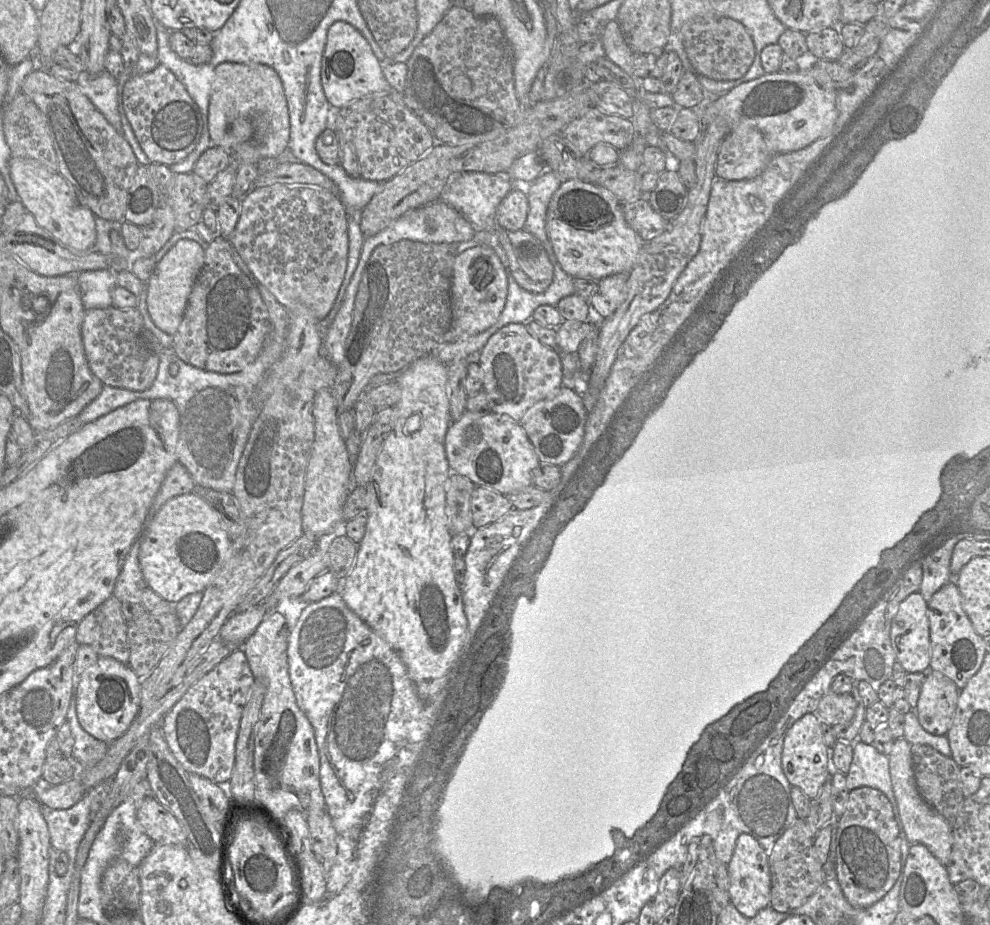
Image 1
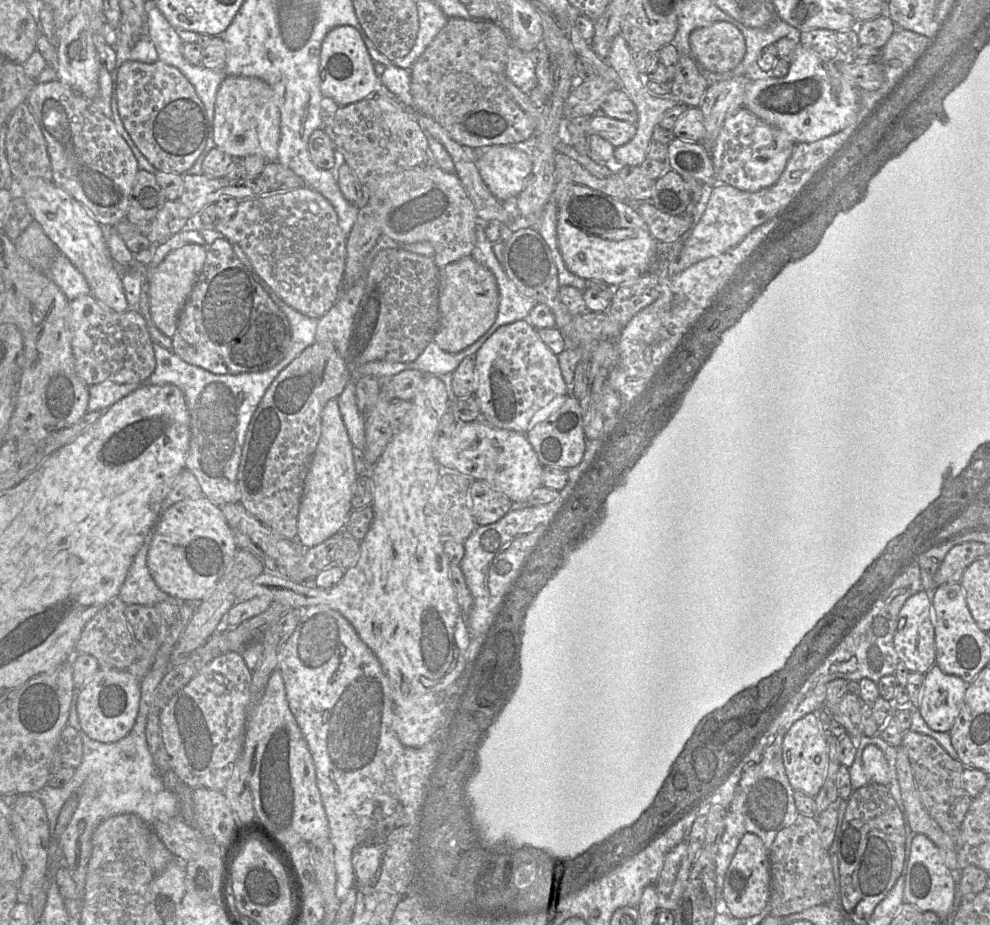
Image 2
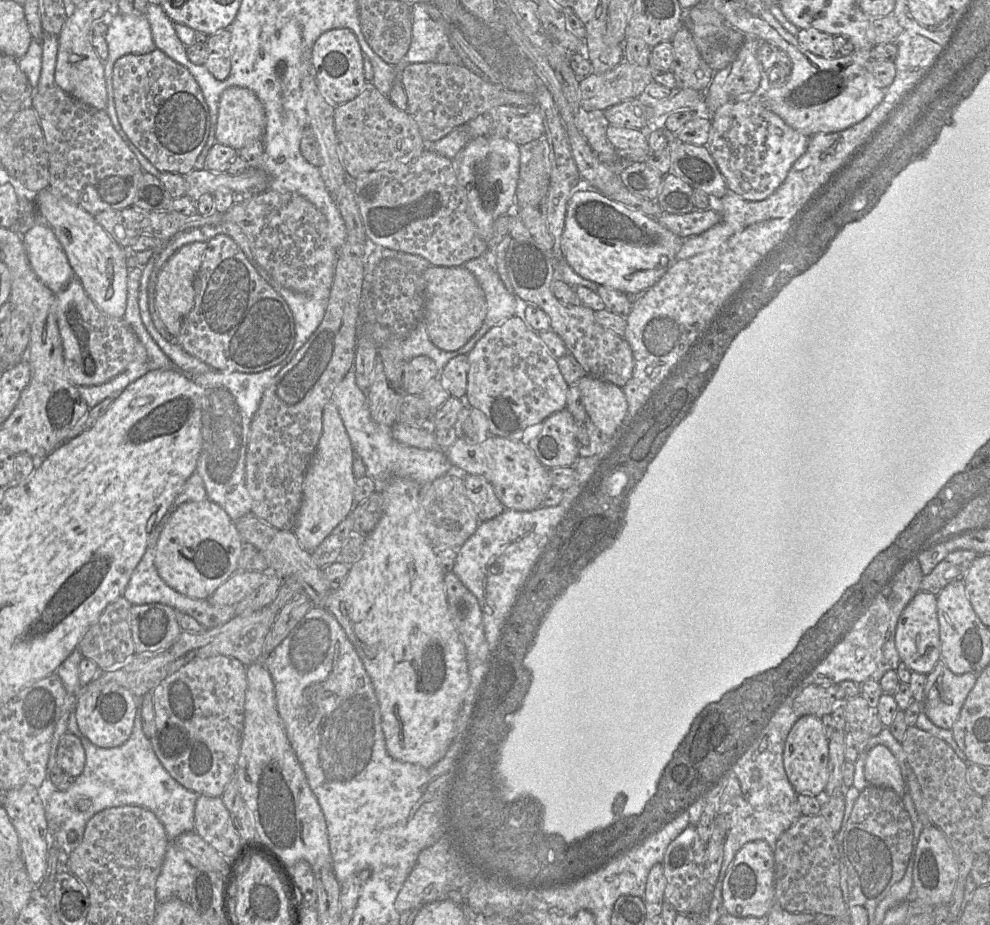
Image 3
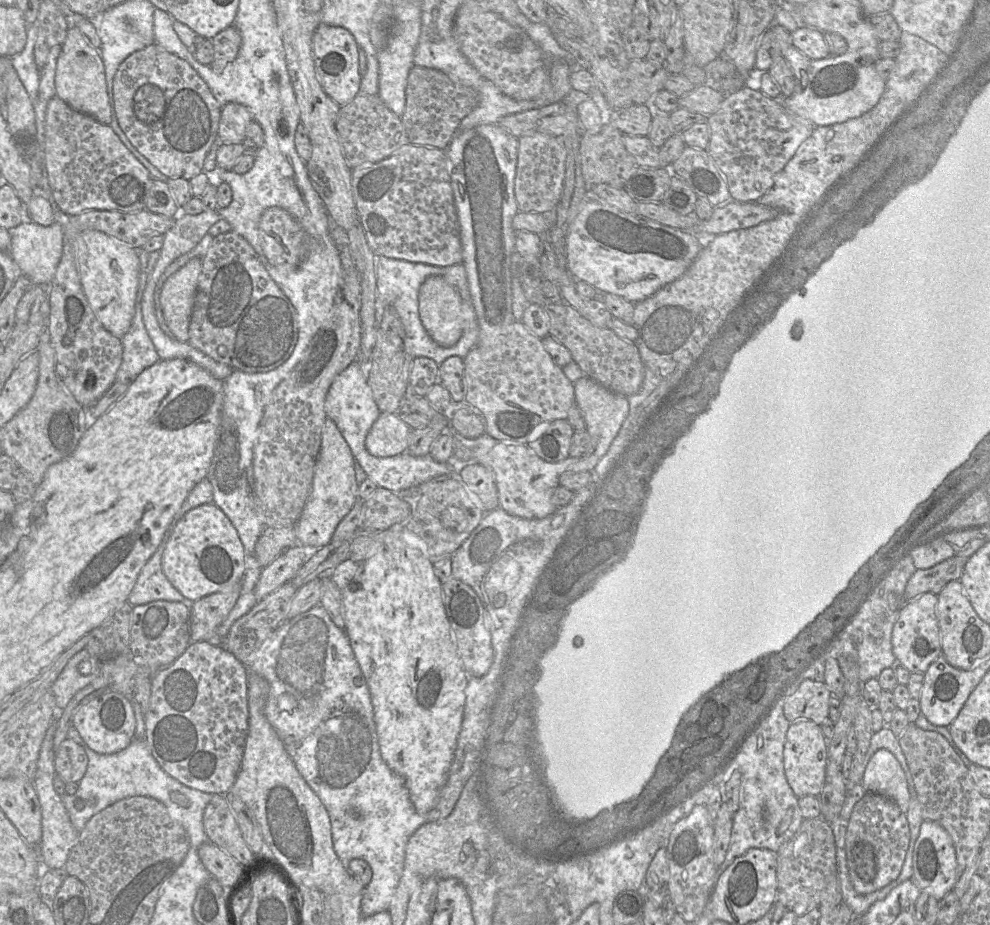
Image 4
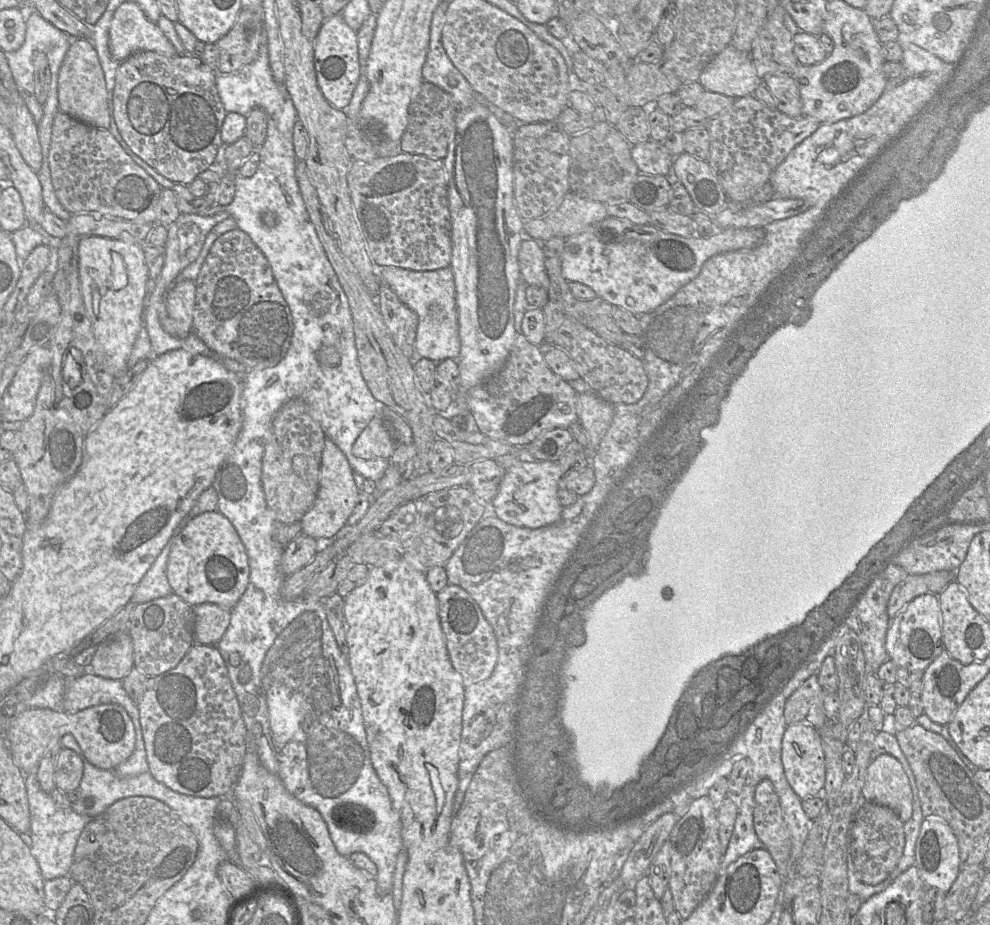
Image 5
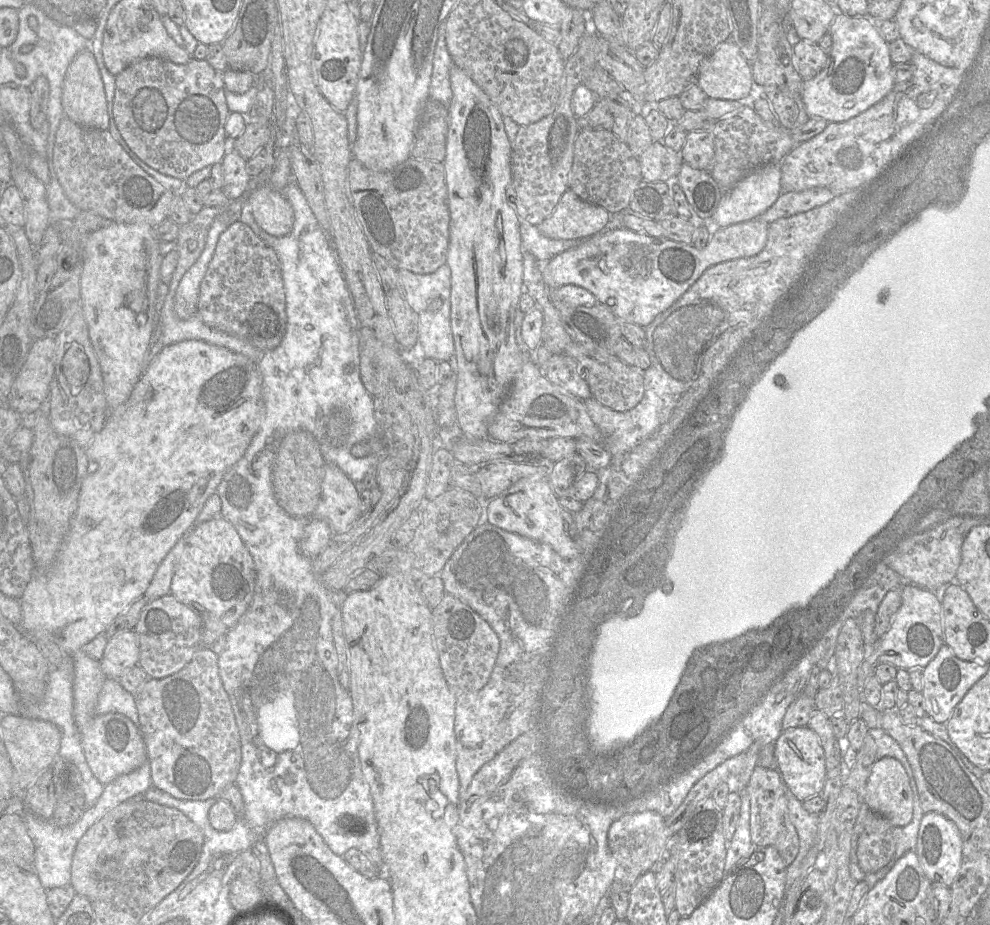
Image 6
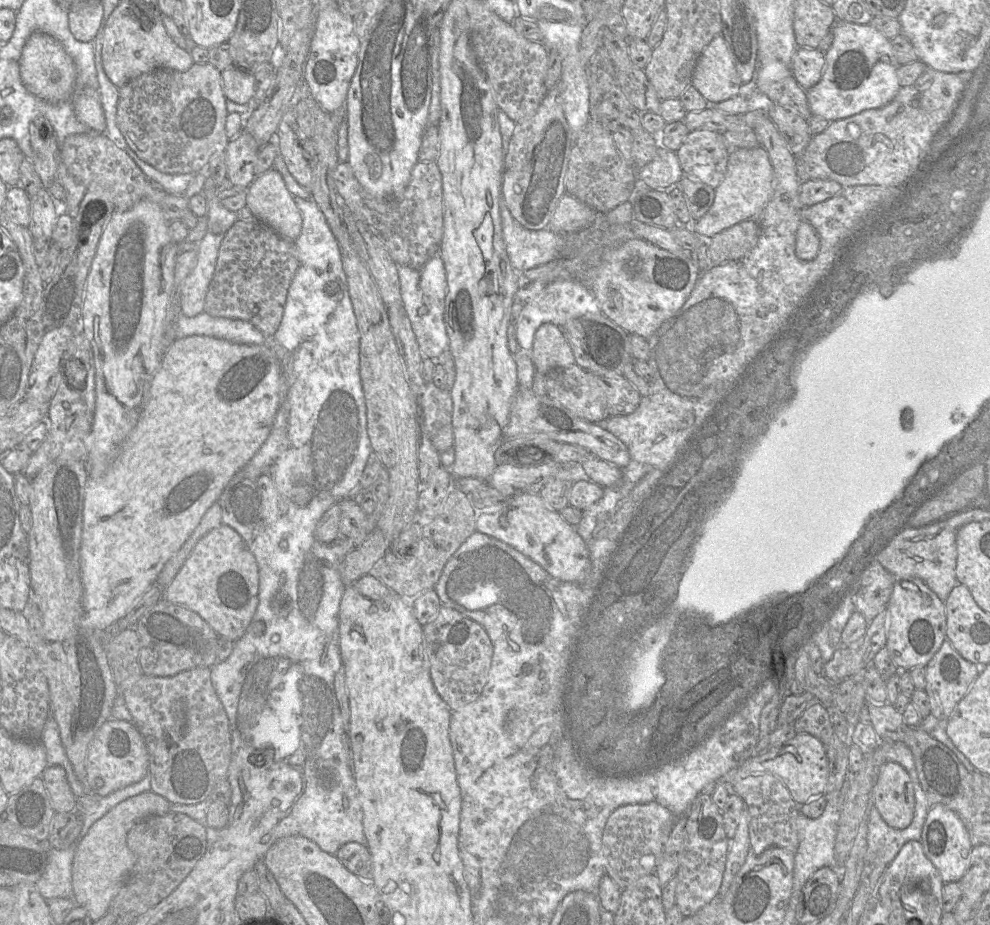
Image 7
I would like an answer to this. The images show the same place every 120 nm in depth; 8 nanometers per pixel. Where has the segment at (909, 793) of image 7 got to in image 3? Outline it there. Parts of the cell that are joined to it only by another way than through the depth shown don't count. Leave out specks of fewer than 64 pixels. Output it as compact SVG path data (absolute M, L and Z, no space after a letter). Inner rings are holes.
M878 744L869 751L864 776L869 785L891 788L903 797L905 782L902 772L895 756L886 746Z

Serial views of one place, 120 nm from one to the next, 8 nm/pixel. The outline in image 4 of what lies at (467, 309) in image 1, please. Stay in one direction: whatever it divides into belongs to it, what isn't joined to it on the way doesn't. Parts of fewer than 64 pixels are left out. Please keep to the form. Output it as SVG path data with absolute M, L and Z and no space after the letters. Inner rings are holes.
M429 276L420 286L419 315L429 336L442 347L455 345L463 334L460 294L441 276Z

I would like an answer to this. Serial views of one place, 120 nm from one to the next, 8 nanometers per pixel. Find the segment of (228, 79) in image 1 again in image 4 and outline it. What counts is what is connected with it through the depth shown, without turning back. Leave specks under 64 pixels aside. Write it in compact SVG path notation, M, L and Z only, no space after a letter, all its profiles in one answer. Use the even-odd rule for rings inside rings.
M227 103L220 112L218 137L223 144L242 143L246 128L252 120L253 116L245 106Z

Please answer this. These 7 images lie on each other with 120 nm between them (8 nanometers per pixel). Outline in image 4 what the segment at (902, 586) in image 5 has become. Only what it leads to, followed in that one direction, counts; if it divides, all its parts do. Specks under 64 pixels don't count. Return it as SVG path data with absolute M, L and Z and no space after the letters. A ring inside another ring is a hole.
M954 556L931 568L916 569L906 584L904 593L905 601L914 600L924 593L933 593L938 595L948 582L953 580L960 580L967 559L968 558Z

